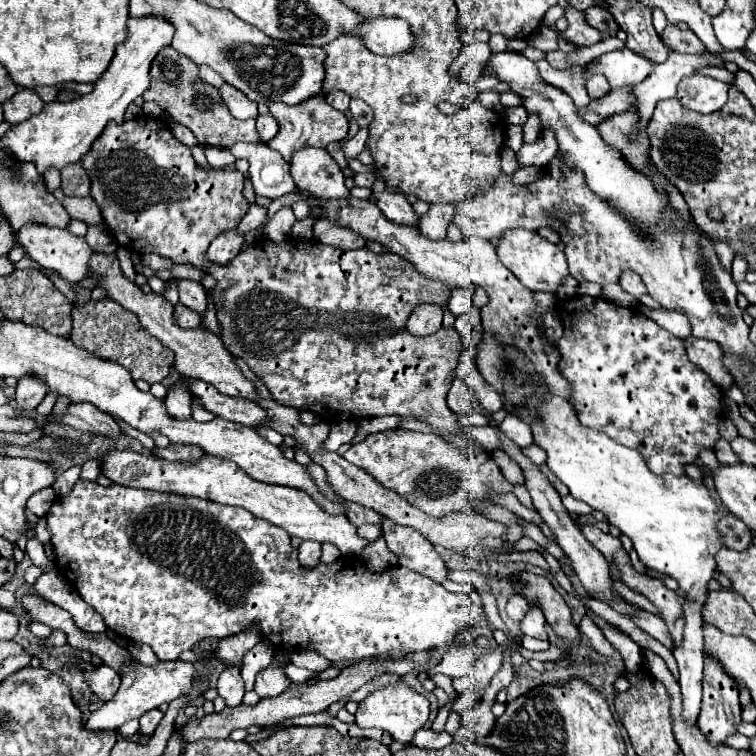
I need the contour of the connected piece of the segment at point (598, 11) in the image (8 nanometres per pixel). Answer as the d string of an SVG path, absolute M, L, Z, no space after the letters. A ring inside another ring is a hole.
M592 6L592 8L584 10L584 16L586 16L586 22L592 28L596 28L598 32L608 32L610 36L614 36L618 32L618 24L616 24L616 20L612 18L612 14L606 8Z

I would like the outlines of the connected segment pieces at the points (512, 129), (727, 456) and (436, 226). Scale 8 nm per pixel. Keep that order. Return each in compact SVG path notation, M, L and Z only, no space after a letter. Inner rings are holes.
M508 126L506 128L506 144L516 152L522 146L522 126Z
M718 438L718 442L714 444L714 452L716 452L716 458L720 462L726 462L726 464L736 464L738 462L738 456L732 452L728 440L724 440L724 438Z
M430 204L430 210L420 216L418 228L420 232L436 240L440 236L446 236L446 226L450 224L454 214L456 214L454 204Z

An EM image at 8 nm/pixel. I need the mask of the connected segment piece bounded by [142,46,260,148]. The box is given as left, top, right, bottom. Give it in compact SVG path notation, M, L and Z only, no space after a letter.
M172 46L162 48L150 68L150 88L142 94L146 102L156 102L176 122L190 128L200 146L230 148L236 142L260 142L256 136L256 120L236 120L224 102L220 100L218 88L198 78L198 68L186 56L180 56Z

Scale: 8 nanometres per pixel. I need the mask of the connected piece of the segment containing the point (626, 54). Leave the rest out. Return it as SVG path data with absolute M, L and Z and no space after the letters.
M622 48L616 52L602 54L598 60L594 60L588 68L588 72L600 72L608 76L610 88L620 88L620 86L636 86L640 84L652 70L656 62L650 58L636 54L630 48Z

